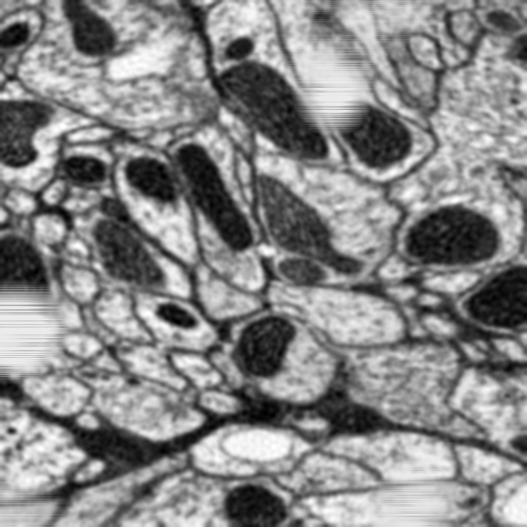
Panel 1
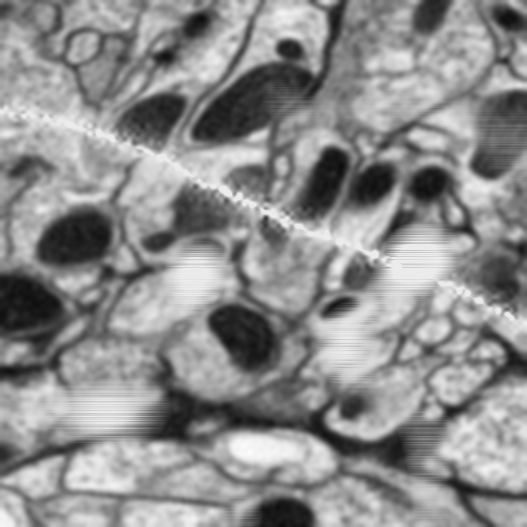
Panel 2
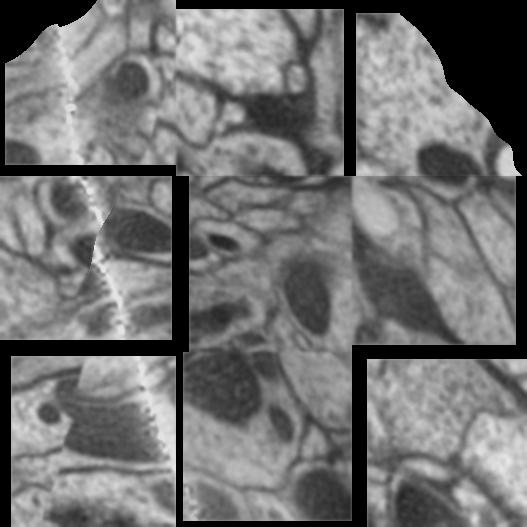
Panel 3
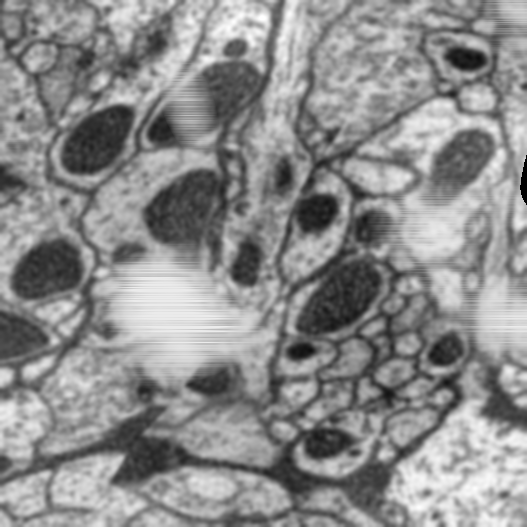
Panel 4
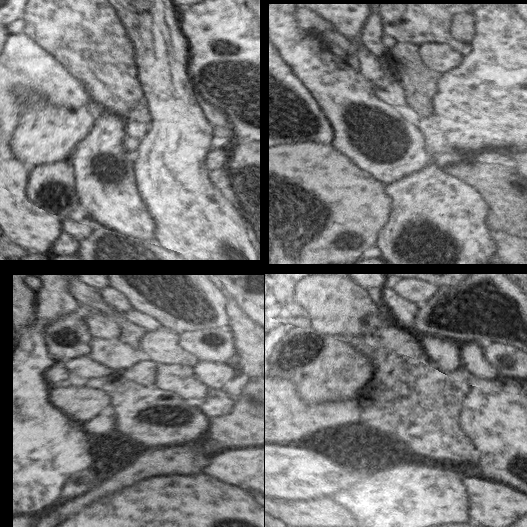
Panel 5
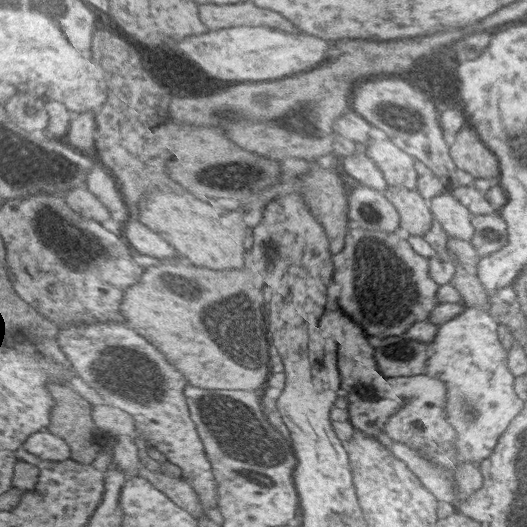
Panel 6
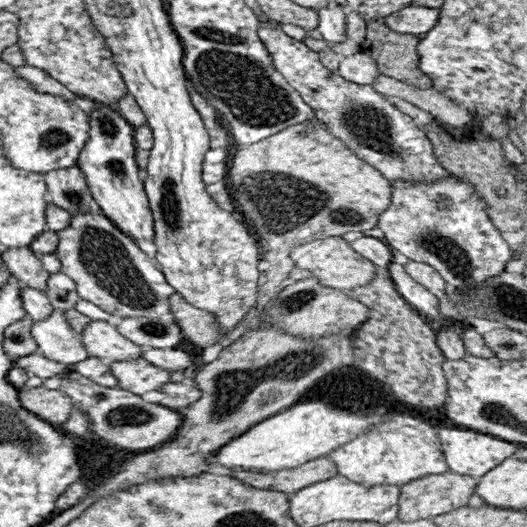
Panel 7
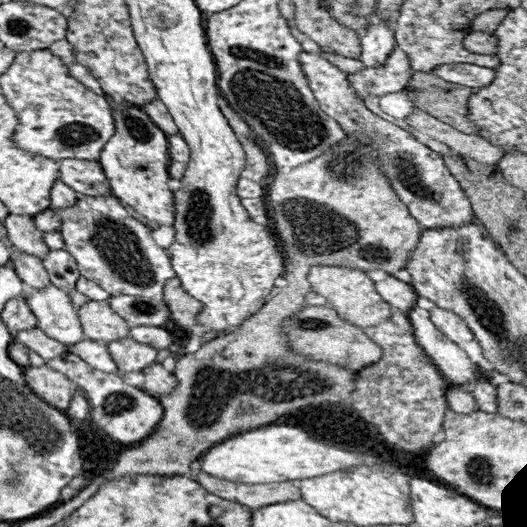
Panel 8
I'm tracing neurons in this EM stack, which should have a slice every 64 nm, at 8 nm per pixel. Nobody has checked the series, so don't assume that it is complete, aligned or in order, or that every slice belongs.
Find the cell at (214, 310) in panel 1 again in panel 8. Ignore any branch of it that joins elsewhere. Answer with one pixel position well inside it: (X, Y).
(184, 309)

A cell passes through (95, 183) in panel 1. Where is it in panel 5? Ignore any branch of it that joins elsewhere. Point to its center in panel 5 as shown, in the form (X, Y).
(53, 191)

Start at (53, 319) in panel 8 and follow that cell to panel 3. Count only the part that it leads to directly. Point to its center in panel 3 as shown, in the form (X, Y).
(170, 149)

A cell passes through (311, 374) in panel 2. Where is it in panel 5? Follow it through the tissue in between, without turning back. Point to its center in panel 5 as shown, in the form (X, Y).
(215, 375)

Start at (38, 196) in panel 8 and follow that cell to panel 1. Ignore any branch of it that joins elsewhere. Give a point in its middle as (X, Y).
(17, 128)

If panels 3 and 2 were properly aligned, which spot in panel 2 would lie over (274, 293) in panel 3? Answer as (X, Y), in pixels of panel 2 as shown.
(262, 302)

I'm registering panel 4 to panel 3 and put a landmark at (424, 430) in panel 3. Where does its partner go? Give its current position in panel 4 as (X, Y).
(72, 377)

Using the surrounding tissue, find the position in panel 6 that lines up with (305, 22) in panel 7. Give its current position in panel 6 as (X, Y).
(159, 475)

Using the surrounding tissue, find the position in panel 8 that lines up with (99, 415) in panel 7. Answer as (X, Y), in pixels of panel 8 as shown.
(98, 402)

